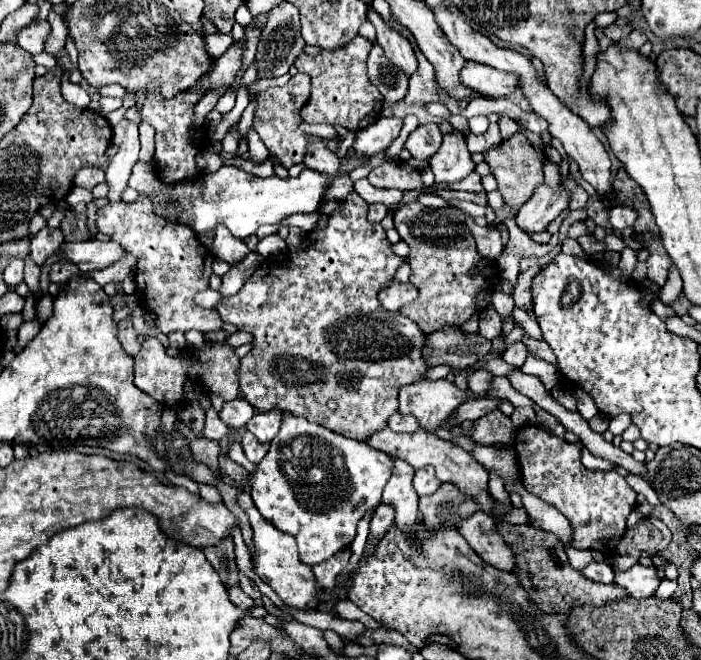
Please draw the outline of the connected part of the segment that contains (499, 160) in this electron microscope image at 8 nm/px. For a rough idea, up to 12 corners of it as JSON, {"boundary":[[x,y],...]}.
{"boundary":[[523,132],[487,150],[485,162],[513,216],[543,184],[543,154]]}

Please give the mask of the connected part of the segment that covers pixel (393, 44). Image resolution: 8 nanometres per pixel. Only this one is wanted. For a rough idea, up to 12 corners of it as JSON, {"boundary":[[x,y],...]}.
{"boundary":[[371,6],[367,20],[387,58],[411,76],[417,58],[409,40],[387,26]]}

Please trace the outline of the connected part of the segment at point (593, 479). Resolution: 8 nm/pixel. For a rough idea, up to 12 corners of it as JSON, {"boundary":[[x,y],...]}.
{"boundary":[[517,432],[525,490],[555,506],[571,546],[611,554],[637,492],[589,472],[581,444]]}

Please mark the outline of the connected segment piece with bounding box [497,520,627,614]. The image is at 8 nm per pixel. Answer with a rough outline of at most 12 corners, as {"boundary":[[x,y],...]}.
{"boundary":[[497,522],[539,610],[627,596],[573,570],[555,534]]}

